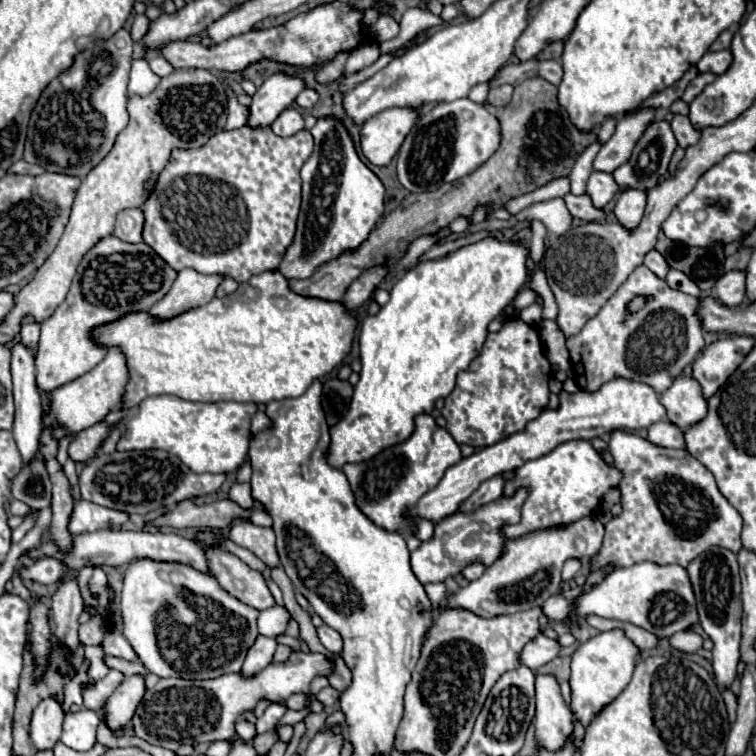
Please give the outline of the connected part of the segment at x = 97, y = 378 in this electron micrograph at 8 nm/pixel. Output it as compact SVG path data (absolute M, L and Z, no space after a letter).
M110 348L104 360L94 366L88 374L76 378L74 382L68 382L66 386L56 388L48 398L48 412L44 412L44 426L52 430L52 438L58 442L62 438L74 438L78 432L86 430L88 426L94 426L106 418L110 410L114 410L122 398L124 386L128 380L126 360L124 354L118 348Z

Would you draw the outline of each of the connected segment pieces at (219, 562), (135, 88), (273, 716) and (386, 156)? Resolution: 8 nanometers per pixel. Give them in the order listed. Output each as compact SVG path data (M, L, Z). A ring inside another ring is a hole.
M206 546L204 550L208 554L208 574L216 578L230 596L256 610L274 606L274 598L258 570L252 570L220 546Z
M134 60L130 70L130 82L128 82L128 94L140 94L148 96L156 86L160 78L148 68L146 60Z
M270 704L270 706L266 708L266 712L258 718L258 726L256 726L258 734L264 734L264 732L268 732L268 730L276 730L276 724L280 722L280 718L284 716L286 710L288 710L286 706Z
M388 108L374 114L362 126L362 152L364 156L376 164L386 166L396 152L400 150L406 134L412 130L416 120L420 118L418 108Z

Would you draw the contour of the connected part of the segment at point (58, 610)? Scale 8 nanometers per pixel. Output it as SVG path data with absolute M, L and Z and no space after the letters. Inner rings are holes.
M70 572L64 580L56 596L50 600L50 612L54 622L56 638L68 646L70 650L76 650L78 646L78 618L84 610L84 602L78 590L76 574Z

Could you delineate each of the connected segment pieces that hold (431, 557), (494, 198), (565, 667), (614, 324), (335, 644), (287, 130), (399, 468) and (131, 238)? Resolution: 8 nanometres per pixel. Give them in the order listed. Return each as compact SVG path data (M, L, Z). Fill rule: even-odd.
M516 490L512 498L496 498L490 504L476 508L474 512L456 512L446 516L434 526L434 536L422 542L420 548L412 552L412 570L422 584L444 582L448 576L456 576L470 564L484 564L486 568L500 558L504 552L504 538L500 538L500 526L508 522L520 522L520 506L524 504L524 490Z
M530 78L518 84L514 88L512 102L498 114L498 122L500 146L472 174L444 184L434 192L408 194L396 210L384 216L382 224L372 230L368 240L356 252L346 252L340 258L326 262L308 280L292 280L290 290L306 298L340 302L346 288L366 268L384 260L390 264L398 262L406 254L410 242L420 234L432 234L448 226L458 216L470 216L478 204L492 204L494 208L502 208L502 204L514 196L528 194L554 178L568 176L576 158L596 140L594 132L580 132L570 124L566 110L556 100L556 86L542 78Z
M558 656L558 658L554 658L552 662L548 662L544 668L540 668L540 670L536 670L536 672L554 674L554 676L558 678L558 682L564 682L564 680L568 680L570 660L572 660L572 656Z
M638 266L630 274L630 278L620 286L620 290L616 290L616 294L606 302L598 316L594 316L584 326L584 330L580 330L580 334L574 334L566 340L566 346L570 352L570 362L574 364L574 380L582 390L596 392L604 382L610 382L612 378L628 378L634 382L644 382L652 386L658 394L662 394L704 348L704 328L700 326L698 298L672 290L664 280L656 278L646 266ZM636 296L644 296L646 304L640 310L630 312L628 302L632 302L632 298Z
M322 624L322 626L318 628L318 638L320 638L322 646L324 646L328 652L334 652L334 654L340 654L340 652L342 652L342 636L340 636L336 630L332 630L330 626Z
M286 108L272 122L272 130L278 136L292 136L292 134L304 130L304 118L302 118L302 114L296 108Z
M420 414L416 416L416 430L406 442L386 448L382 454L368 462L346 464L342 472L346 474L354 490L358 508L374 524L386 530L410 530L414 522L402 516L404 508L414 506L428 490L436 486L436 482L440 482L444 470L460 460L460 446L456 444L452 434L448 434L446 428L440 428L430 414Z
M128 208L118 212L116 216L116 226L114 226L114 236L136 244L142 240L142 226L144 226L144 216L140 208Z

